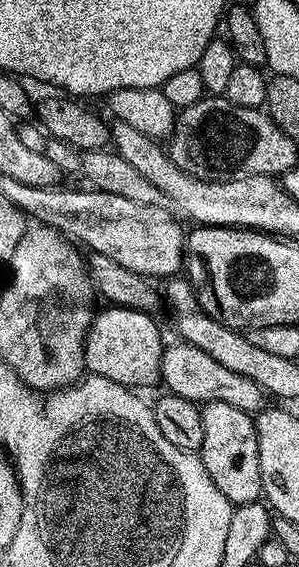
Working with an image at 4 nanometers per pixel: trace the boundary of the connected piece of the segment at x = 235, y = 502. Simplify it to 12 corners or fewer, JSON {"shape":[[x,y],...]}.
{"shape":[[205,402],[205,472],[232,507],[260,501],[255,418]]}

